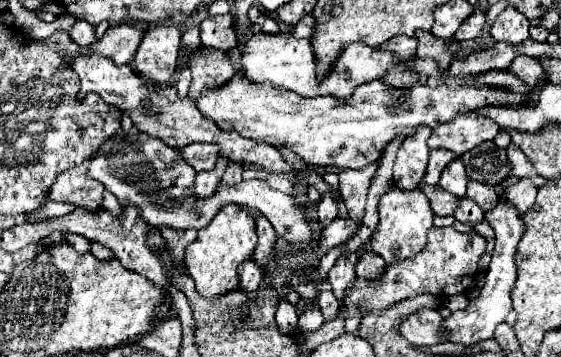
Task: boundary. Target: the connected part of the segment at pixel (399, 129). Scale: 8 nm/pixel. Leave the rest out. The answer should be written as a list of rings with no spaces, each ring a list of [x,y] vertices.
[[[235,75],[229,83],[229,87],[219,87],[215,91],[207,91],[199,97],[199,111],[207,117],[213,119],[221,129],[225,131],[237,131],[241,137],[249,137],[261,143],[269,145],[285,145],[293,153],[297,153],[305,163],[313,167],[349,167],[349,169],[361,169],[381,157],[385,151],[387,143],[395,139],[395,135],[411,135],[415,127],[419,125],[429,125],[437,127],[437,123],[451,121],[455,115],[467,113],[471,109],[485,107],[487,103],[517,103],[515,95],[507,95],[507,91],[491,91],[491,87],[455,87],[447,89],[443,85],[439,87],[429,87],[423,83],[417,83],[411,91],[405,91],[403,95],[389,89],[383,81],[371,81],[367,85],[359,85],[353,93],[351,99],[347,101],[337,101],[335,97],[301,97],[291,91],[283,91],[281,87],[267,85],[267,83],[249,83]]]

